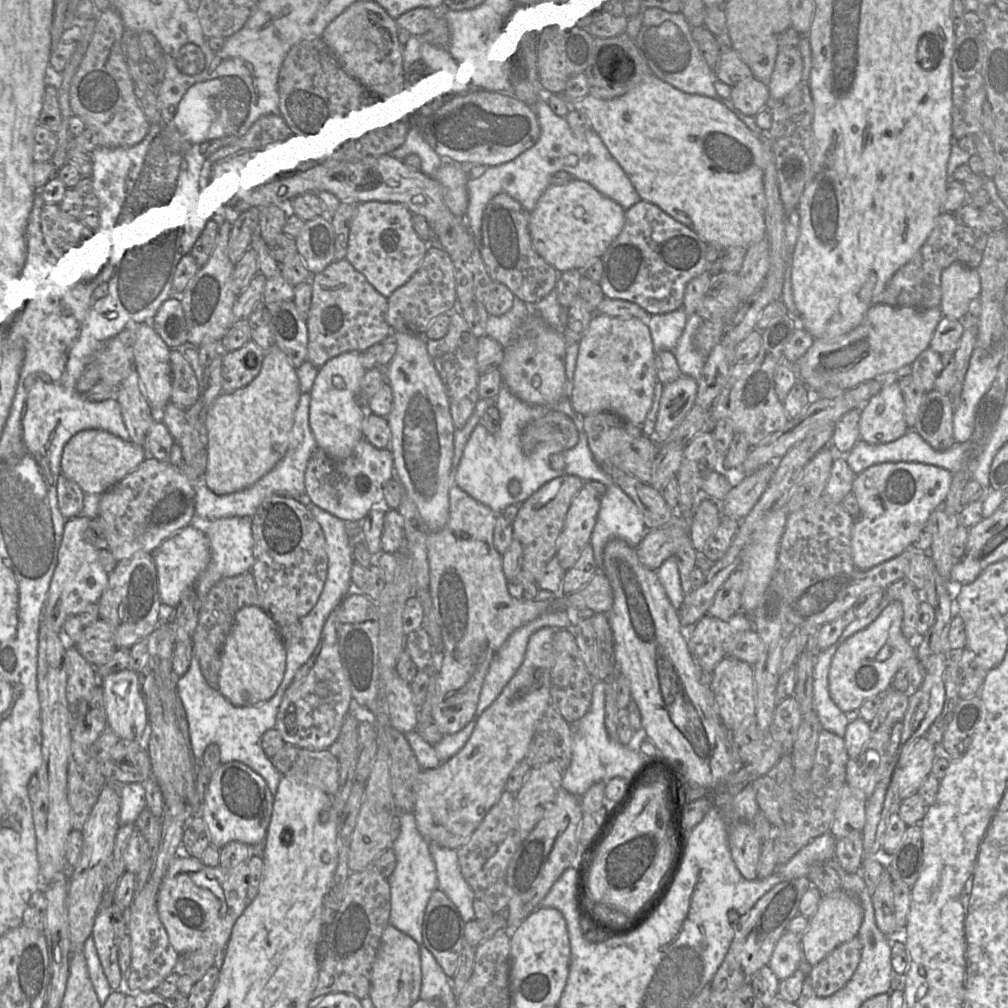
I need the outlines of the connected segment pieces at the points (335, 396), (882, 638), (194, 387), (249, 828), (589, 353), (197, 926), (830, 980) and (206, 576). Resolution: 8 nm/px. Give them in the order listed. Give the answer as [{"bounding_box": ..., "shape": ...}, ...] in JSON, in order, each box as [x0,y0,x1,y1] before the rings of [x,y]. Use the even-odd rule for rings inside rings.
[{"bounding_box":[309,352,368,460],"shape":[[[345,352],[328,360],[315,377],[310,394],[309,425],[315,436],[317,447],[335,460],[344,460],[354,452],[357,443],[363,439],[362,423],[368,414],[368,397],[361,389],[365,375],[361,361],[362,352]],[[339,376],[344,387],[338,388],[333,377]]]},{"bounding_box":[828,600,924,713],"shape":[[[892,600],[872,623],[848,637],[836,650],[828,673],[828,691],[833,702],[844,713],[857,713],[866,700],[882,696],[890,689],[891,681],[902,666],[909,669],[910,690],[917,690],[922,684],[924,670],[916,655],[916,644],[904,637],[902,620],[902,603]],[[884,646],[890,648],[891,654],[880,660],[878,655]]]},{"bounding_box":[170,349,199,408],"shape":[[[170,349],[172,387],[170,402],[179,408],[189,408],[199,397],[199,385],[195,372],[178,349]]]},{"bounding_box":[199,761,273,849],"shape":[[[239,761],[221,764],[210,776],[199,815],[203,818],[212,846],[220,849],[231,841],[251,847],[264,843],[272,814],[273,794],[266,781]]]},{"bounding_box":[571,313,658,427],"shape":[[[596,313],[578,344],[571,385],[572,409],[582,416],[609,411],[642,427],[651,409],[658,381],[654,364],[655,350],[647,321]]]},{"bounding_box":[157,854,248,953],"shape":[[[177,854],[173,858],[158,891],[157,911],[177,953],[223,951],[236,920],[248,905],[248,876],[247,862],[227,869],[220,865],[207,866],[200,859],[185,854]]]},{"bounding_box":[811,936,862,997],"shape":[[[858,936],[841,944],[812,967],[811,986],[819,997],[828,997],[843,988],[857,969],[862,952]]]},{"bounding_box":[194,517,254,594],"shape":[[[226,517],[208,522],[206,527],[211,558],[194,585],[196,594],[208,594],[209,590],[221,579],[235,577],[250,572],[254,564],[252,520],[249,517]]]}]

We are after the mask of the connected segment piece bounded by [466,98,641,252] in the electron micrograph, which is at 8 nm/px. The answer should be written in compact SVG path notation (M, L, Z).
M542 98L541 108L534 108L534 110L540 126L540 136L536 143L516 158L501 164L488 165L482 175L477 178L469 177L467 180L467 226L479 252L482 216L487 203L498 193L504 192L531 212L550 185L550 175L555 171L563 170L571 174L574 179L588 182L624 210L641 200L622 167L591 126L583 135L576 135L570 129L565 117L556 114L545 98Z

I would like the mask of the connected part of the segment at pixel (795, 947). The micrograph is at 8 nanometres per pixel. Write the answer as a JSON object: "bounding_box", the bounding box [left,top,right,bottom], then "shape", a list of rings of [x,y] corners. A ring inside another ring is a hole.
{"bounding_box":[768,931,801,981],"shape":[[[786,931],[777,942],[768,965],[781,981],[792,975],[801,961],[801,940]]]}

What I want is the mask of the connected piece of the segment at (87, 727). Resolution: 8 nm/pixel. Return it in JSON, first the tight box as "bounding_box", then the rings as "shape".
{"bounding_box":[67,684,107,831],"shape":[[[100,684],[95,686],[92,691],[79,699],[76,703],[69,704],[69,725],[71,731],[71,748],[68,759],[67,769],[67,797],[71,808],[71,825],[73,829],[81,831],[89,814],[97,802],[102,788],[107,783],[106,778],[101,772],[100,763],[91,755],[90,748],[99,735],[107,726],[107,717],[105,711],[105,703],[103,698],[103,689]]]}

